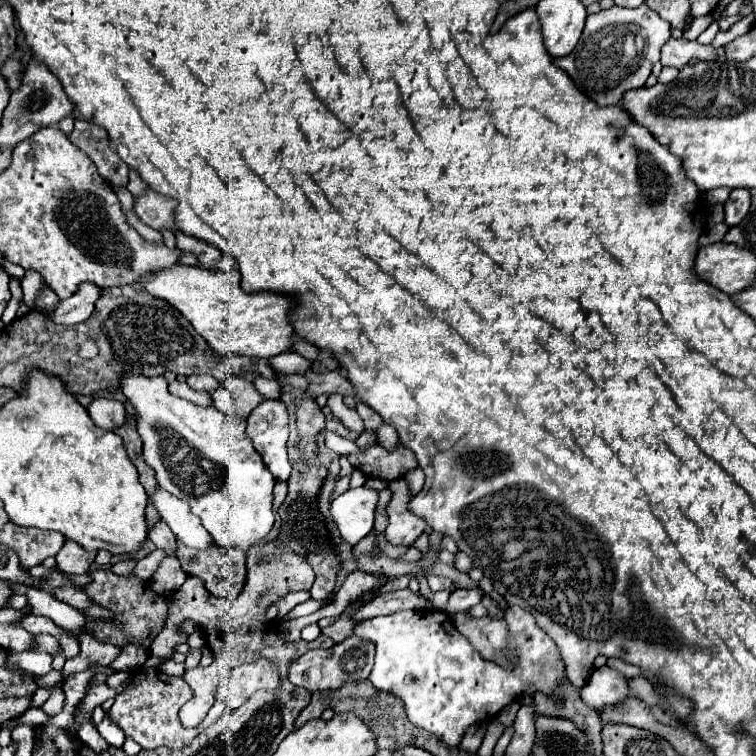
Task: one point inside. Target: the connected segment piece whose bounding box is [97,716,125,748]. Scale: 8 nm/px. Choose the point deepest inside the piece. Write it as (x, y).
(111, 732)

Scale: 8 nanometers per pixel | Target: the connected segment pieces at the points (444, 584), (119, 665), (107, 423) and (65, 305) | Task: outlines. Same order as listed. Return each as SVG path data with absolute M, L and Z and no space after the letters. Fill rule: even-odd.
M427 576L427 584L431 588L431 592L437 592L437 590L453 590L455 584L449 580L449 578L441 578L441 576Z
M127 644L121 648L121 654L115 662L111 662L109 668L113 670L125 670L125 672L133 672L137 668L141 668L145 664L145 660L149 658L149 652L135 646L135 644Z
M97 398L87 406L91 420L103 430L115 430L127 422L125 404L113 398Z
M91 282L83 284L71 298L59 302L59 306L51 312L51 318L63 324L85 322L91 316L95 302L99 300L99 294L101 294L101 286L95 286Z

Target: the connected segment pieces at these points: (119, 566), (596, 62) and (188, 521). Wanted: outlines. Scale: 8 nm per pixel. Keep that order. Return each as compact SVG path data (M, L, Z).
M127 556L127 558L121 558L119 562L115 562L115 564L111 566L111 570L113 570L115 574L121 574L121 576L123 576L123 574L131 574L131 572L135 570L135 564L137 564L137 560Z
M645 4L639 8L613 6L587 16L587 26L575 50L563 58L555 58L555 66L563 68L575 86L593 98L599 106L619 104L623 94L645 86L651 68L659 62L661 46L671 38L669 22L661 20Z
M159 488L153 496L153 504L179 542L195 550L207 550L213 544L211 534L207 534L203 524L191 514L187 502Z

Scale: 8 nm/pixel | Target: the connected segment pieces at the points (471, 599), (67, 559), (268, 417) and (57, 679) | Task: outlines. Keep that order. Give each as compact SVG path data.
M453 590L447 604L445 604L445 612L455 614L455 610L469 610L471 606L479 604L481 600L481 590Z
M67 540L65 546L61 548L61 552L55 556L55 560L57 560L57 568L67 574L87 574L95 556L97 556L97 552L83 550L77 542Z
M265 400L247 418L247 436L261 454L265 466L277 480L287 480L291 464L287 460L289 410L281 400Z
M52 670L51 672L41 677L33 675L33 678L38 688L44 688L47 686L59 684L63 680L63 675L60 671Z

